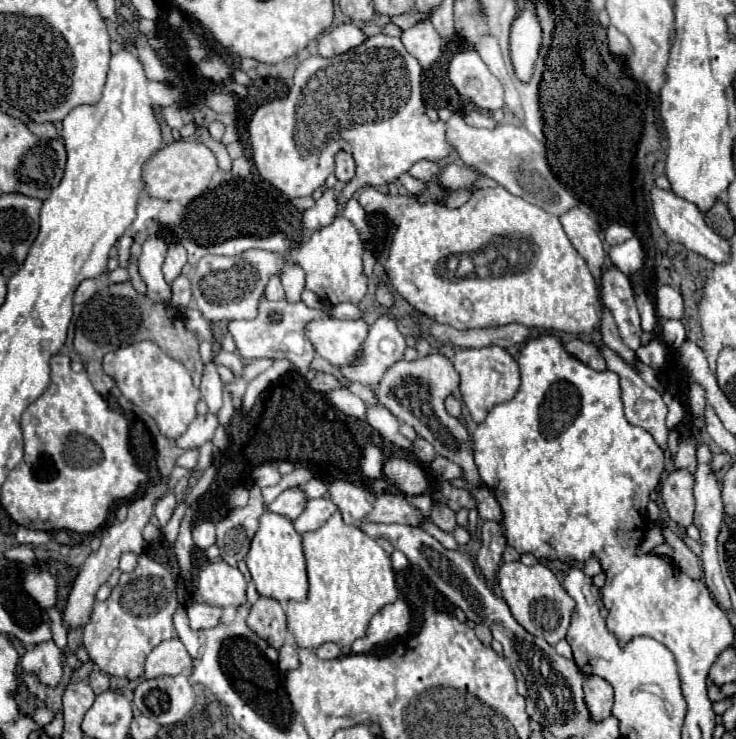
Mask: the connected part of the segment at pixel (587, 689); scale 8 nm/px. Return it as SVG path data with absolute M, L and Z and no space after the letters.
M587 676L583 682L585 704L593 722L601 722L611 716L613 706L613 688L599 676Z

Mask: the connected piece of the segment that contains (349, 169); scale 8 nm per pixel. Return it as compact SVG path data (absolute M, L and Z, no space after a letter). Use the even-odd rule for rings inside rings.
M339 152L335 156L335 176L341 182L349 182L355 176L355 160L347 152Z

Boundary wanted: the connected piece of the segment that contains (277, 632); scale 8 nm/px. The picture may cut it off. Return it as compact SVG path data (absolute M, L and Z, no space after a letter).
M259 598L251 606L247 626L275 650L279 650L287 638L285 612L281 604L271 598Z

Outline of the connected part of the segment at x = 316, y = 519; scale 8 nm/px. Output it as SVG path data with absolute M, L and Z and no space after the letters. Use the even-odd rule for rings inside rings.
M327 498L309 500L303 514L299 514L299 518L293 522L293 526L299 534L307 534L307 530L319 530L319 526L323 526L323 522L327 522L327 518L335 510L337 510L335 504Z

